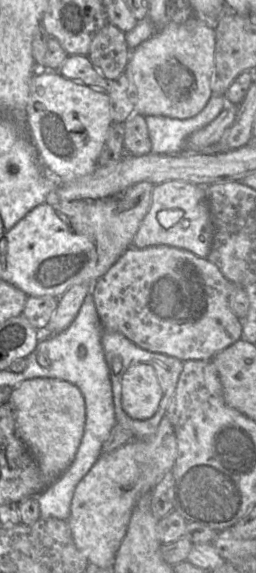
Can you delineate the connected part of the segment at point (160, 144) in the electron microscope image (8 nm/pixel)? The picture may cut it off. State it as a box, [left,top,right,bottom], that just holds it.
[145,95,227,153]

